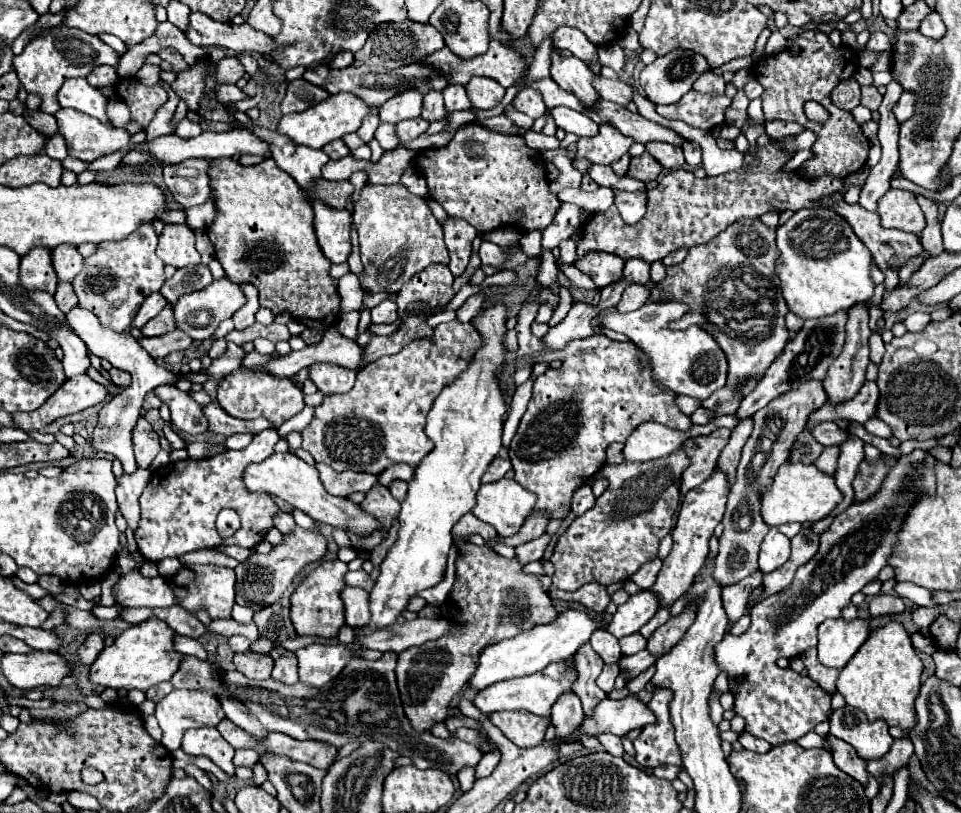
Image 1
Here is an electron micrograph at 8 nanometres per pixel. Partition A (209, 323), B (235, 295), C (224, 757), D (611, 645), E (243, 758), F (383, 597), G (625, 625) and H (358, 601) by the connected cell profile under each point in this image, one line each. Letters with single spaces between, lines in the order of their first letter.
A B
C
D
E
F
G
H

